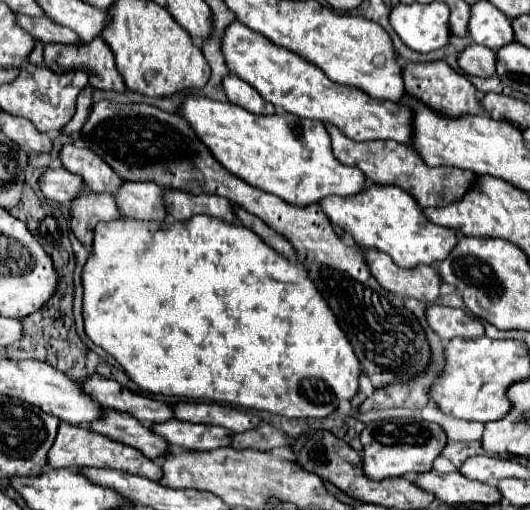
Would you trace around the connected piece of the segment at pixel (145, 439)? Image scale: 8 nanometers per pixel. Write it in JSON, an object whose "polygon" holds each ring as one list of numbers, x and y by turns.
{"polygon":[[105,409,105,419,89,423,89,429,123,445,131,445,149,459,159,459,167,451,167,441,163,437,155,435,149,427,143,427,139,419,123,411]]}

